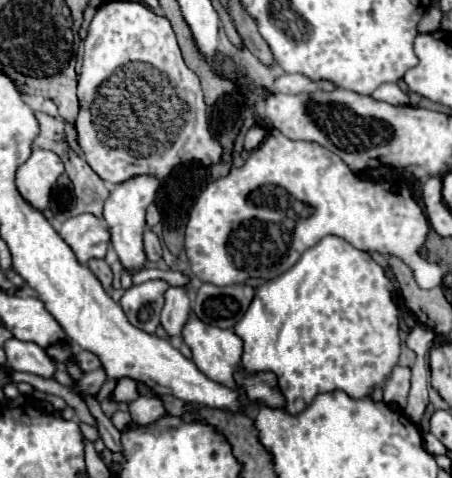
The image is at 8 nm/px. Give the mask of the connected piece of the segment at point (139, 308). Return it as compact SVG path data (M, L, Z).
M149 280L129 288L119 302L129 322L147 334L155 334L161 306L165 304L165 290L169 290L165 280Z

